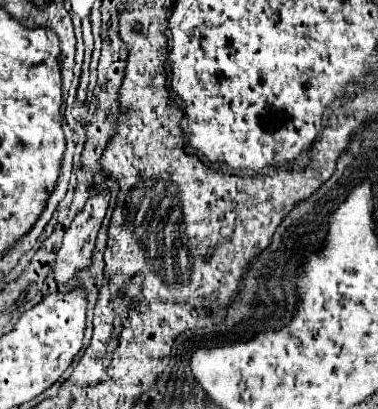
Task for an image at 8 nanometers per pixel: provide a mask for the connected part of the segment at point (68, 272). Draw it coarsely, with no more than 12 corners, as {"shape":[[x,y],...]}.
{"shape":[[92,195],[66,229],[54,269],[58,283],[90,265],[110,203]]}

